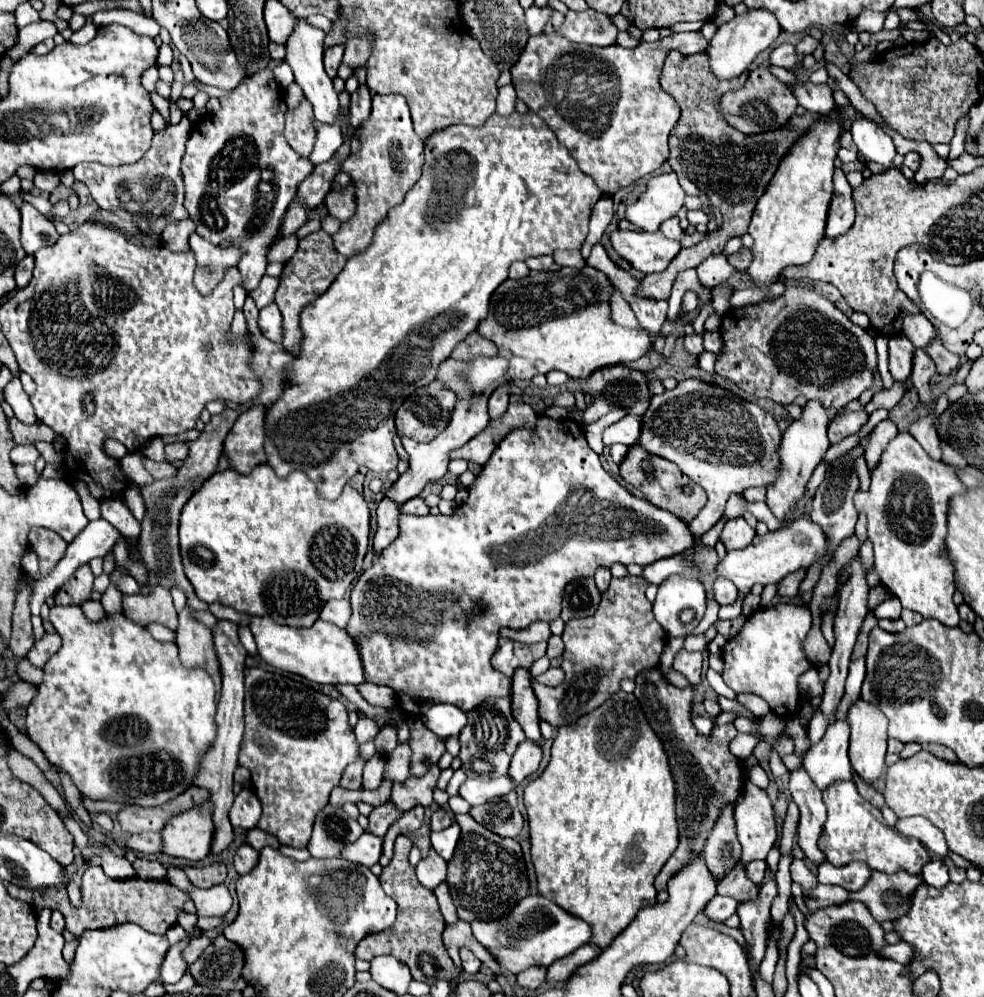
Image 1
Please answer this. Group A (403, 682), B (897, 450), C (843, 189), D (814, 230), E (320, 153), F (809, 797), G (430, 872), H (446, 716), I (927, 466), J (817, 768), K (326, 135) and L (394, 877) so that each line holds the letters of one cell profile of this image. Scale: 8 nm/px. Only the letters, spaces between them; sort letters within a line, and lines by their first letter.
A
B I
C
D
E K
F
G
H
J
L

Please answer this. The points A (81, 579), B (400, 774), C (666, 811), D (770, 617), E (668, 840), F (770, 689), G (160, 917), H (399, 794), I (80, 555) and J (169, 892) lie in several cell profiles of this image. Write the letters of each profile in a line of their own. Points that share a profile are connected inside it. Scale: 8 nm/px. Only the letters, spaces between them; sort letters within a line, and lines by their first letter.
A
B
C E
D F
G J
H
I

